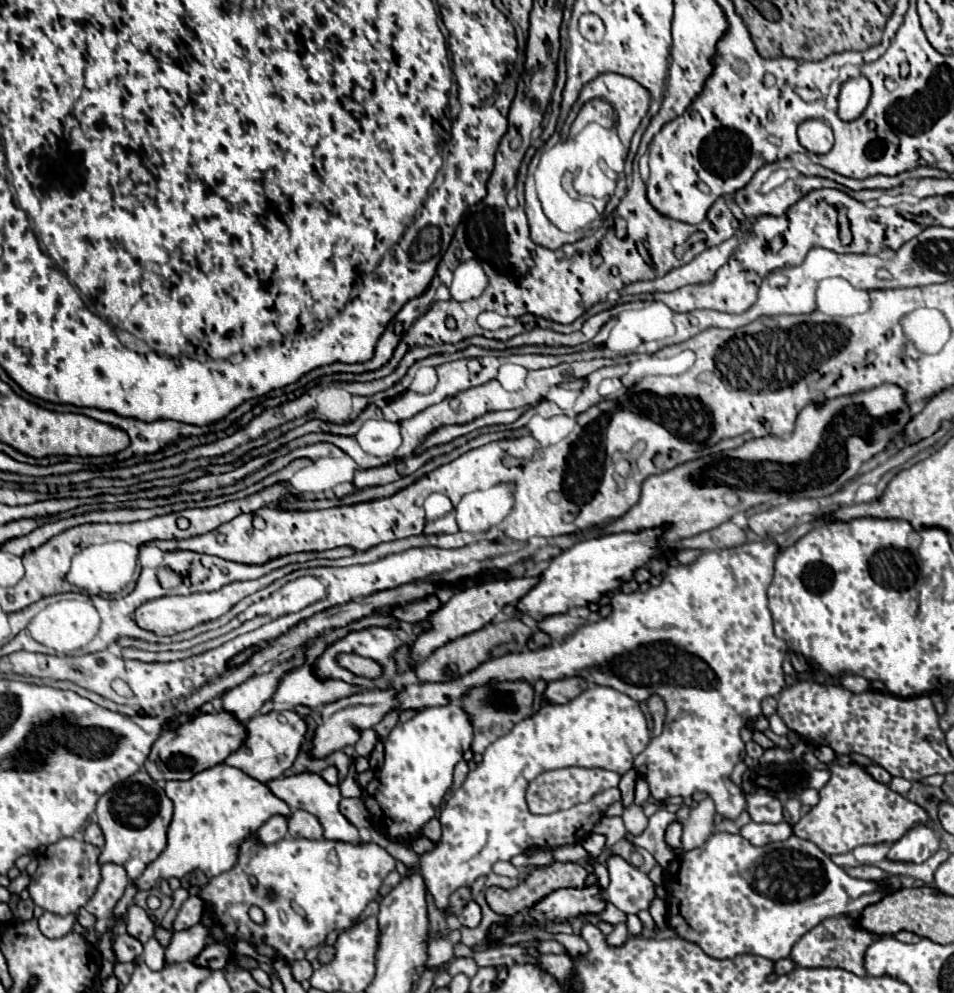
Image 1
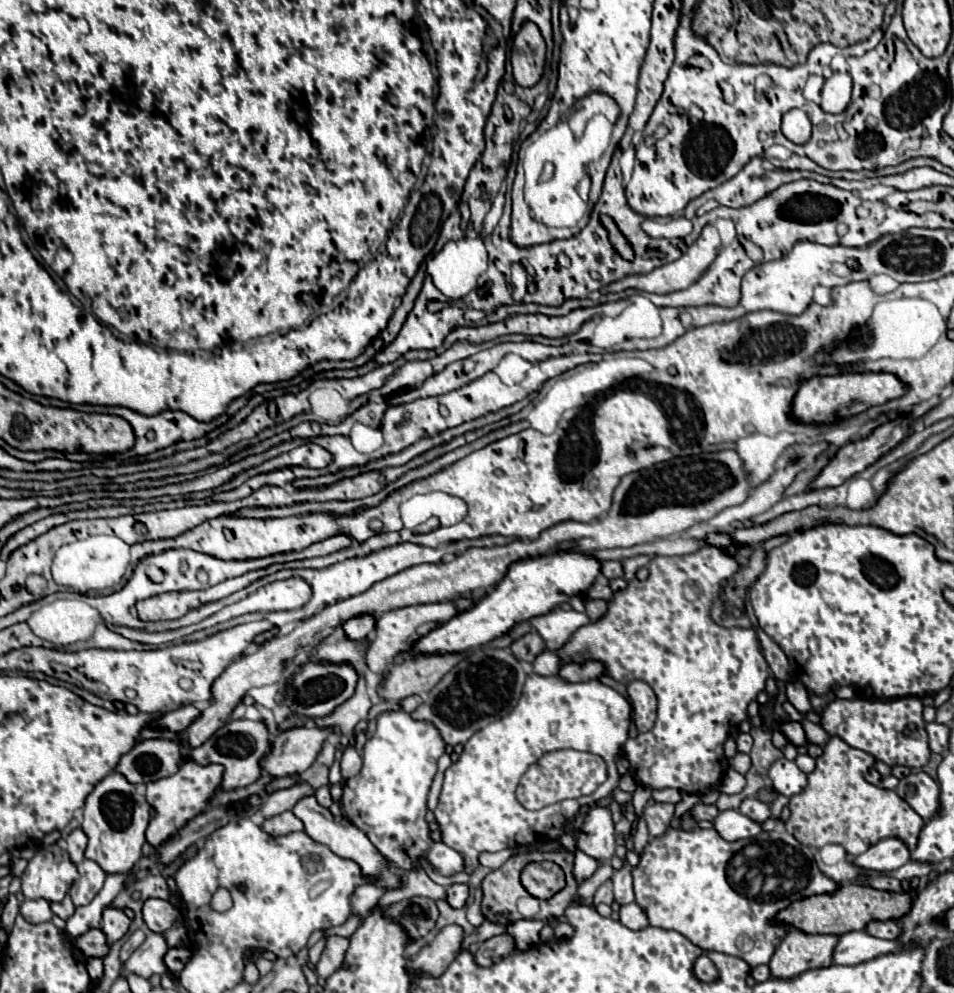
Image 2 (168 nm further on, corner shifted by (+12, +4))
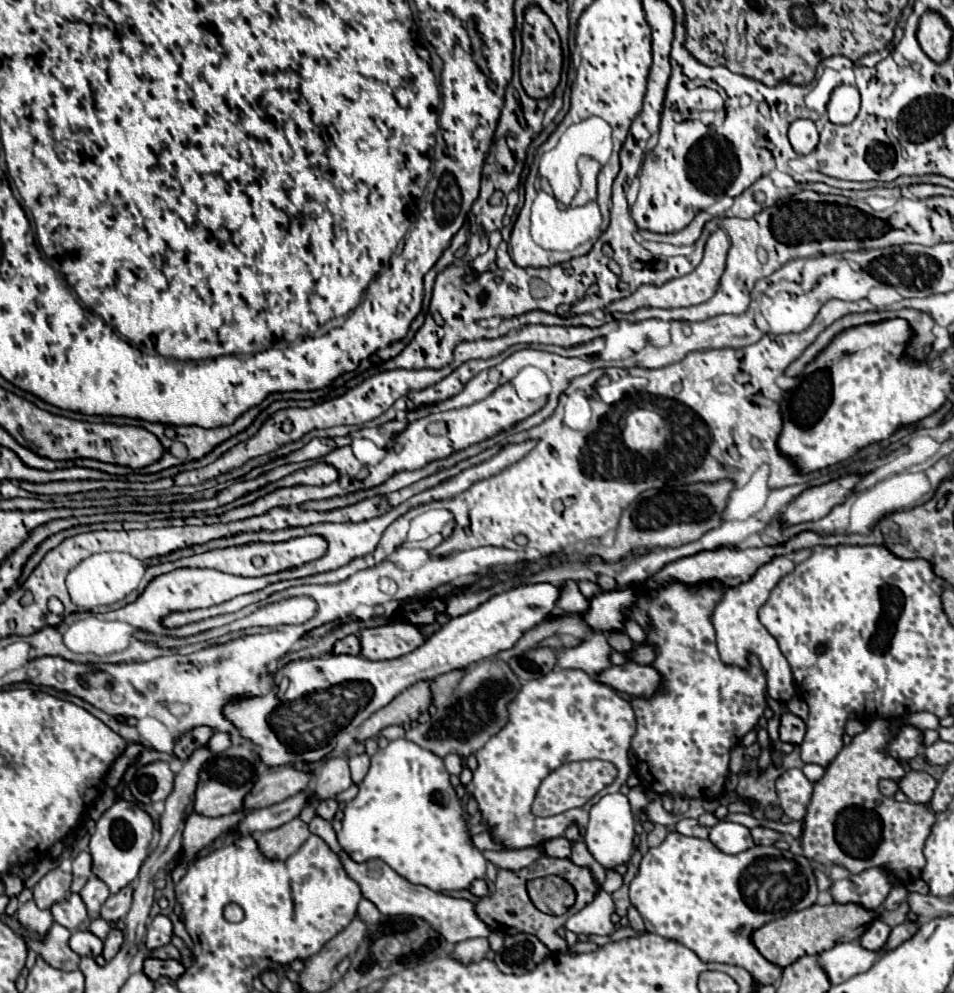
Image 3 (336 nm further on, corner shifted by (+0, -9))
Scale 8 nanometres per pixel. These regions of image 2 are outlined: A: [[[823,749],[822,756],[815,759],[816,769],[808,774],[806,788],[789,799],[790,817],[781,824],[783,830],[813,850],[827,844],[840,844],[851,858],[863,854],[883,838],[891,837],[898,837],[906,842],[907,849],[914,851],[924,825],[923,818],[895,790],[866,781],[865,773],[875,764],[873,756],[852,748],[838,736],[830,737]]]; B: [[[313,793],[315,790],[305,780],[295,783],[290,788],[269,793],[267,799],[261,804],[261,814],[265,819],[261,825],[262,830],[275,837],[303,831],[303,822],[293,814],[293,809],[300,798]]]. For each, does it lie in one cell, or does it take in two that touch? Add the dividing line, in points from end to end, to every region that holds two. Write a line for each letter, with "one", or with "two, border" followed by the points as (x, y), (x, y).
A: one
B: two, border (292, 811), (284, 810), (278, 815), (265, 819)

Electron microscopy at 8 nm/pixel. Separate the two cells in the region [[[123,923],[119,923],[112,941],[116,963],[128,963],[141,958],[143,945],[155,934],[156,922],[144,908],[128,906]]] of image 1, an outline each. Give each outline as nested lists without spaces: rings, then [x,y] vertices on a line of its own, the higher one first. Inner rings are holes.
[[[137,904],[128,906],[127,911],[123,920],[127,934],[139,940],[143,945],[146,944],[155,934],[156,922],[149,917],[144,908]]]
[[[119,923],[117,926],[117,934],[114,935],[112,941],[112,950],[116,956],[116,963],[128,963],[141,958],[143,952],[143,944],[130,937],[127,934],[125,925]]]

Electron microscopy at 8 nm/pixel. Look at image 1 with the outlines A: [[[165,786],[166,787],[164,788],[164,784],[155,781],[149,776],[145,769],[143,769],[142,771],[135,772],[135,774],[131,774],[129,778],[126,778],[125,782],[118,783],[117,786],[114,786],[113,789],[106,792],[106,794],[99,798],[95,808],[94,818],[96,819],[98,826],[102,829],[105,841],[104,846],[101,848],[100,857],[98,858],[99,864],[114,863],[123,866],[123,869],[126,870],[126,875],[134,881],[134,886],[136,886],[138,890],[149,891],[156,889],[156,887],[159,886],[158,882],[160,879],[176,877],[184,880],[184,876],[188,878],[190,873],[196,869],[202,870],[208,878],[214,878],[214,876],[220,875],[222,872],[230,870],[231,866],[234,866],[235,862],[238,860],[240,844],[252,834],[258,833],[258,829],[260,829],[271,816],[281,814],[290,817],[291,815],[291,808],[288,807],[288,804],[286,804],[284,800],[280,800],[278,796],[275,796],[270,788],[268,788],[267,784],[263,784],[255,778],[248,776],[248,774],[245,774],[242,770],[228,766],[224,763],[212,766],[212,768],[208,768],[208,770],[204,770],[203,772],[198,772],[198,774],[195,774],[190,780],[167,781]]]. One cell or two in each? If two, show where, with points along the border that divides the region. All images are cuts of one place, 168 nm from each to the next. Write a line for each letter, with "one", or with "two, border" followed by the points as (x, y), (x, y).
A: two, border (165, 788), (165, 795), (172, 805), (171, 817), (165, 831), (165, 845), (133, 880)

